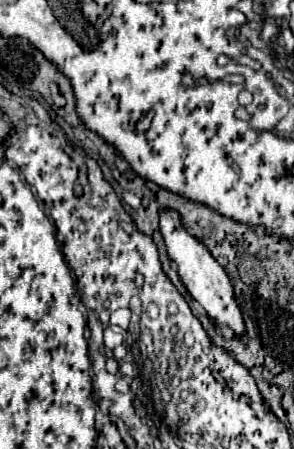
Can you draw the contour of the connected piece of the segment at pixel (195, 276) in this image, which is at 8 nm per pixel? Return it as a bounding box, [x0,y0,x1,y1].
[160,209,244,335]

